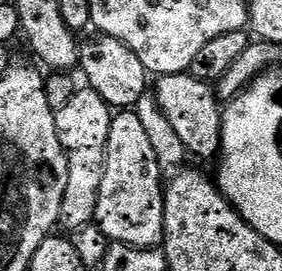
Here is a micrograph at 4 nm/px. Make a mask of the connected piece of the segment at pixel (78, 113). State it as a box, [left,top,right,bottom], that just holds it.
[54,88,112,232]

